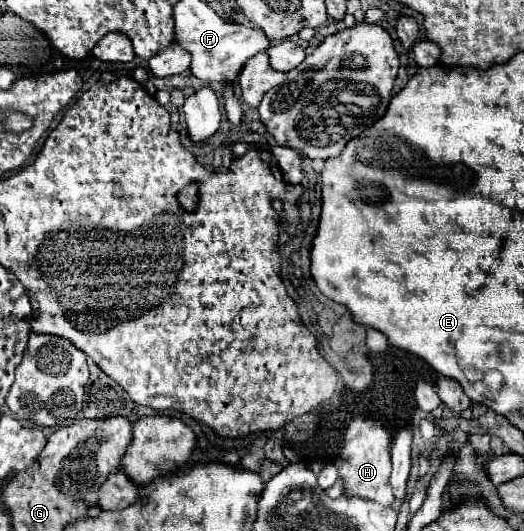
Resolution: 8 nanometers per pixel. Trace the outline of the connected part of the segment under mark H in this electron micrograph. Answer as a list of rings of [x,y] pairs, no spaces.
[[[360,416],[348,424],[344,434],[344,446],[340,450],[340,460],[336,462],[338,478],[342,480],[346,496],[374,500],[382,506],[390,506],[394,502],[394,494],[390,486],[390,472],[392,472],[390,442],[392,442],[392,436],[384,428],[384,424],[380,424],[374,418]]]

